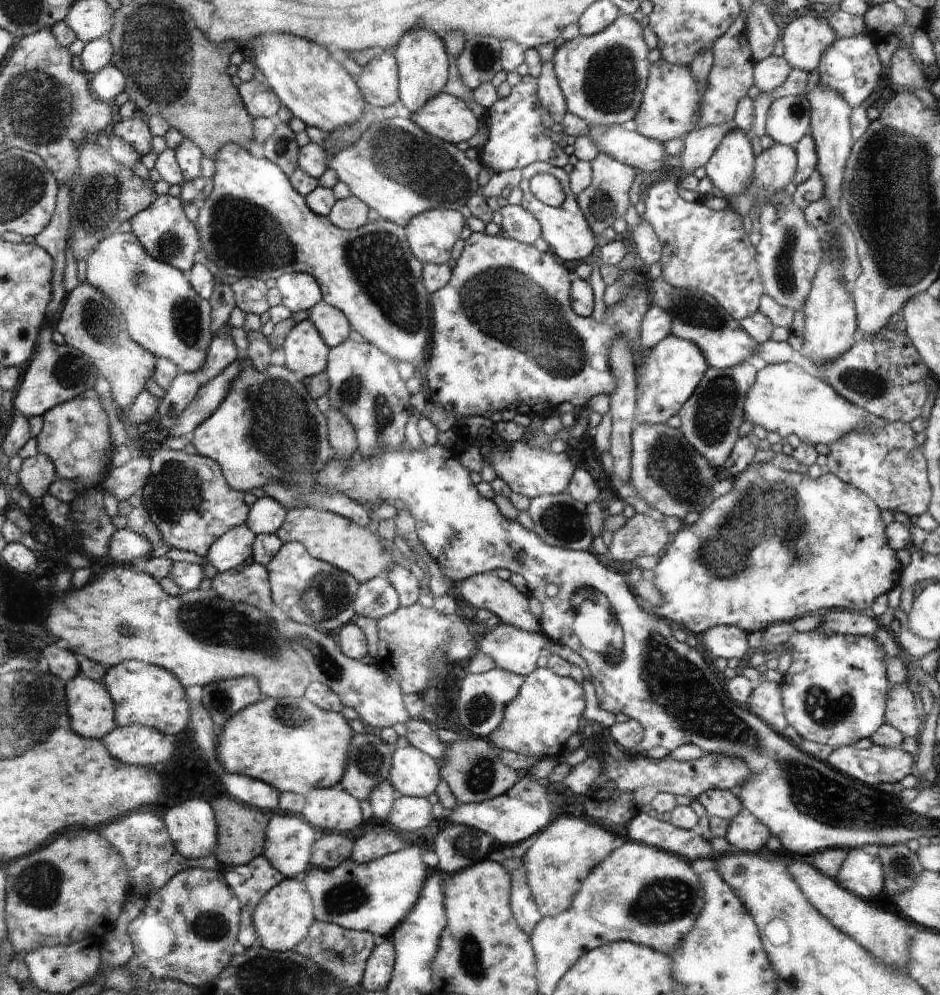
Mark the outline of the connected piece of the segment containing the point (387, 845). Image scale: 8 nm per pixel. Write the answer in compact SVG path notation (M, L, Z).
M378 829L364 834L355 842L355 851L352 852L352 860L358 864L370 863L406 848L406 842L402 842L394 832L384 832Z

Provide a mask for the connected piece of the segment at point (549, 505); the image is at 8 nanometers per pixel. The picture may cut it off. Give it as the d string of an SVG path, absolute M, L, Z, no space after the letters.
M567 490L532 498L527 512L534 522L533 531L543 537L549 545L573 551L592 550L592 541L595 537L590 532L586 505L572 498Z

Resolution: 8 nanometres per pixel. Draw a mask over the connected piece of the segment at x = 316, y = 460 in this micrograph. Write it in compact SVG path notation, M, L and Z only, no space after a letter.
M239 356L239 359L242 361L242 372L240 372L240 376L234 380L234 384L232 384L232 388L230 388L230 394L228 398L222 402L222 406L220 406L218 412L215 412L211 419L208 419L202 426L199 426L195 430L193 444L201 455L220 461L228 482L231 484L232 488L235 488L238 492L260 493L262 488L270 487L272 484L274 484L274 486L282 486L282 488L310 486L310 484L314 482L316 475L324 468L324 464L328 462L328 458L330 458L330 444L328 444L328 434L326 434L326 418L324 418L324 416L320 414L320 410L316 408L311 393L308 392L300 376L293 373L291 369L288 369L286 366L271 365L266 372L260 372L252 365L252 362L250 362L246 356Z

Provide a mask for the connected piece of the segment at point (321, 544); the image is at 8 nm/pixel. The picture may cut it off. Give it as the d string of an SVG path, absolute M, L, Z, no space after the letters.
M317 506L290 509L275 534L283 543L299 542L305 545L316 560L323 560L343 569L361 583L367 583L372 576L386 573L392 564L397 564L396 558L390 554L390 549L382 548L376 532L370 532L369 527L364 528L364 525L356 524L356 521L348 517L325 511Z

